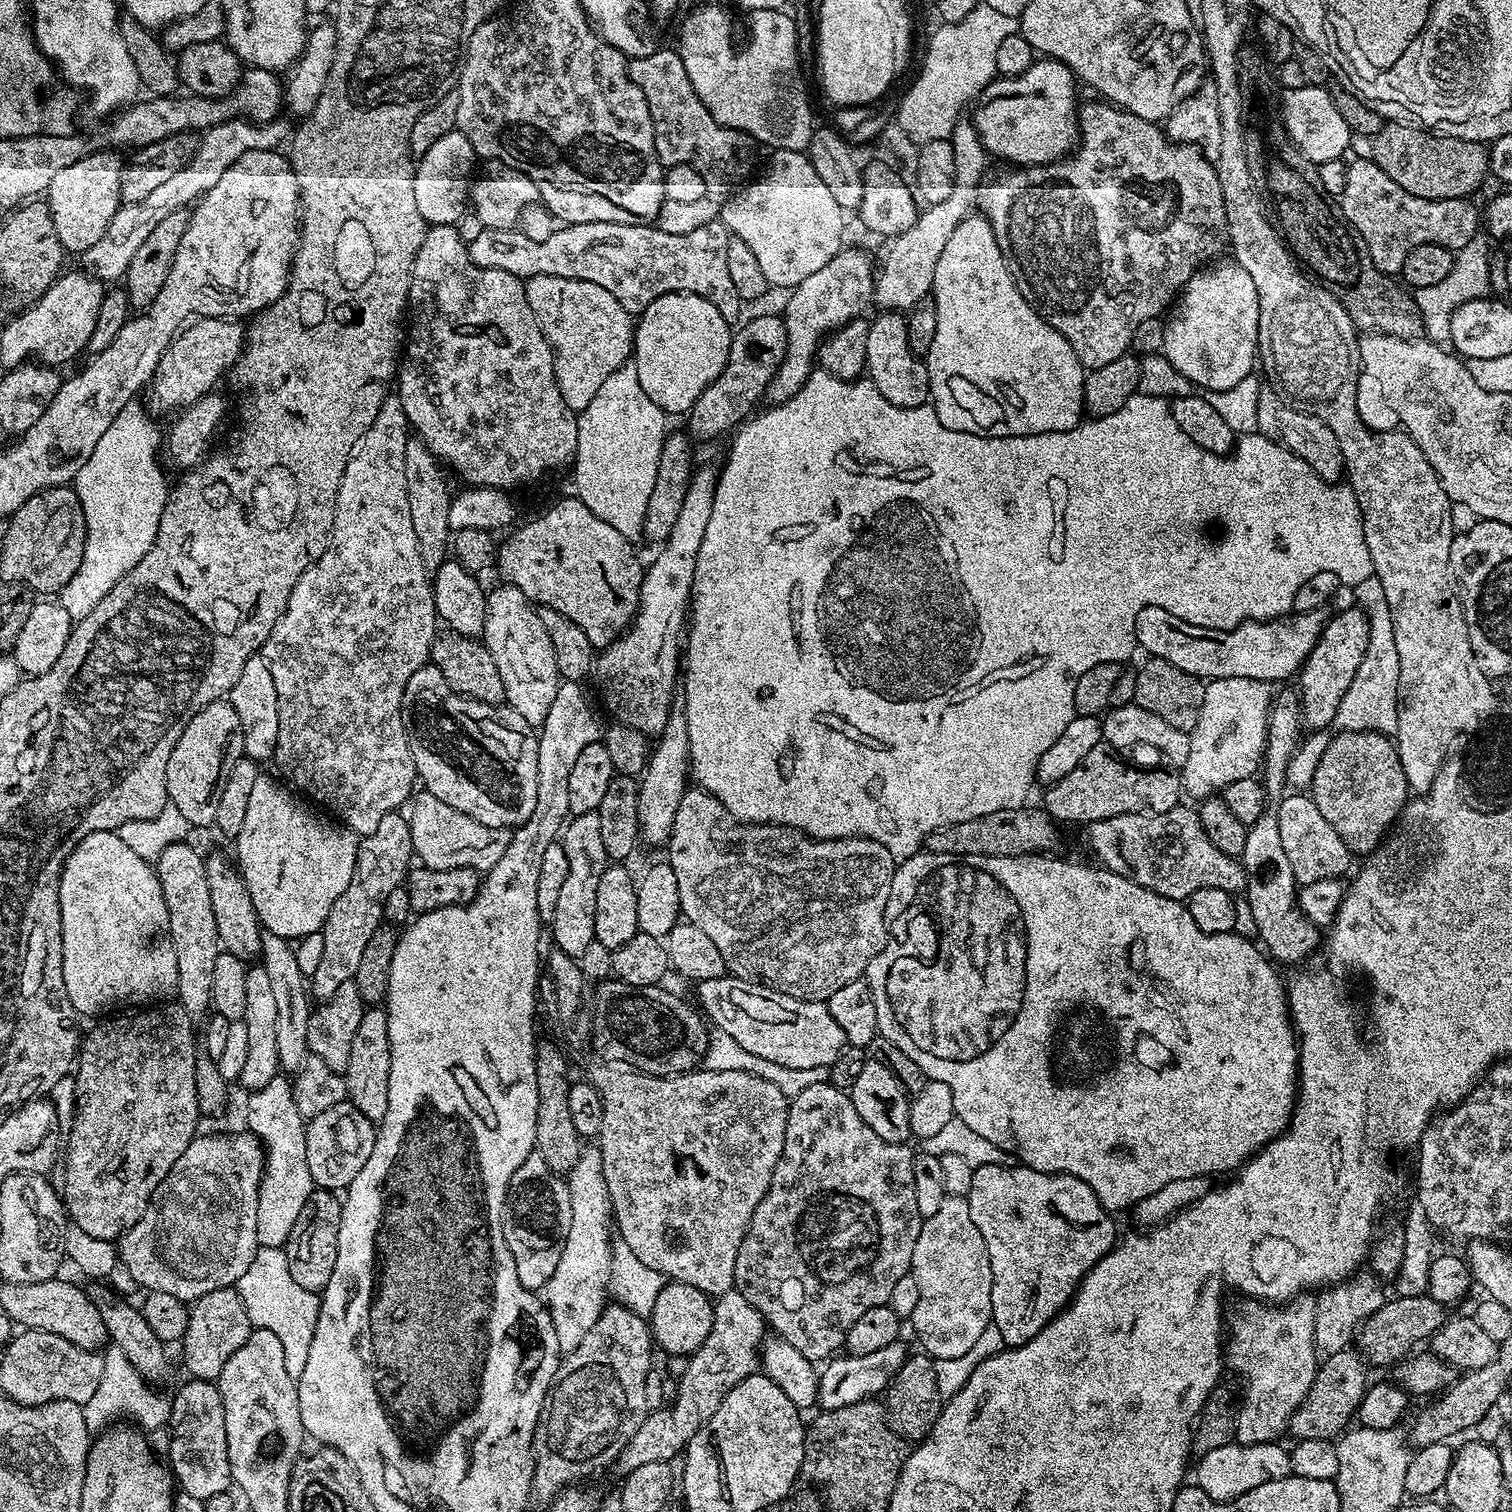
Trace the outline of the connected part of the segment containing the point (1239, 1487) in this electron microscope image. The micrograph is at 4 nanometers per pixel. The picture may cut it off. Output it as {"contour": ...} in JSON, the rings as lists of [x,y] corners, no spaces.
{"contour":[[[1233,1442],[1226,1446],[1218,1446],[1217,1449],[1205,1452],[1197,1459],[1199,1462],[1197,1466],[1196,1463],[1194,1466],[1194,1472],[1196,1468],[1195,1485],[1202,1489],[1207,1497],[1214,1498],[1215,1501],[1224,1503],[1226,1501],[1232,1501],[1236,1497],[1240,1497],[1249,1487],[1260,1484],[1263,1479],[1280,1479],[1282,1477],[1291,1476],[1293,1473],[1290,1452],[1286,1448],[1284,1450],[1281,1446],[1282,1444],[1278,1442],[1244,1445]]]}

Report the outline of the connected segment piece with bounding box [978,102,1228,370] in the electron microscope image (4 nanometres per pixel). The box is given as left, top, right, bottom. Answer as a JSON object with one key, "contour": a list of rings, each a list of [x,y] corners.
{"contour":[[[1113,103],[1088,104],[1078,112],[1078,147],[1071,156],[1052,164],[1029,165],[1025,168],[1010,168],[996,182],[981,189],[978,200],[979,211],[991,222],[991,229],[998,239],[999,249],[1007,260],[1008,269],[1015,279],[1019,292],[1032,308],[1048,324],[1074,346],[1074,354],[1086,370],[1106,366],[1114,358],[1125,355],[1132,347],[1134,330],[1138,322],[1160,316],[1177,299],[1184,283],[1194,273],[1205,267],[1228,244],[1226,206],[1222,202],[1222,186],[1218,186],[1218,174],[1213,161],[1207,160],[1199,148],[1190,144],[1177,144],[1168,138],[1167,131],[1159,123],[1136,117],[1134,113]]]}

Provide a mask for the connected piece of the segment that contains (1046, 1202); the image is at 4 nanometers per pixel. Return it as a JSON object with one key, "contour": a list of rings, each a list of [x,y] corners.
{"contour":[[[1000,1164],[982,1165],[981,1168],[973,1168],[974,1182],[970,1182],[970,1190],[966,1199],[970,1206],[970,1218],[974,1218],[974,1226],[978,1226],[978,1230],[986,1242],[986,1254],[990,1254],[990,1274],[992,1275],[992,1293],[990,1294],[990,1302],[992,1303],[991,1324],[998,1326],[998,1331],[1001,1332],[1007,1347],[1021,1348],[1023,1344],[1033,1340],[1055,1316],[1060,1315],[1072,1303],[1072,1297],[1076,1295],[1076,1290],[1080,1287],[1080,1282],[1084,1279],[1085,1274],[1111,1248],[1116,1247],[1118,1236],[1116,1237],[1116,1224],[1112,1221],[1115,1220],[1113,1213],[1104,1208],[1102,1202],[1098,1202],[1094,1190],[1090,1190],[1090,1186],[1086,1186],[1086,1182],[1082,1182],[1076,1176],[1068,1176],[1065,1172],[1039,1172],[1033,1168],[1023,1166],[1012,1167],[1008,1164]]]}

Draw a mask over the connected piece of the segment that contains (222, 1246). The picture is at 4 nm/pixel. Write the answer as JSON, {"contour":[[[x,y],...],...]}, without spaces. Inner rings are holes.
{"contour":[[[248,1130],[237,1136],[198,1134],[186,1146],[182,1158],[170,1166],[170,1174],[158,1182],[142,1218],[118,1241],[118,1260],[141,1289],[162,1291],[185,1302],[196,1301],[210,1290],[230,1288],[250,1270],[258,1247],[257,1217],[260,1182],[264,1174],[265,1148]]]}

